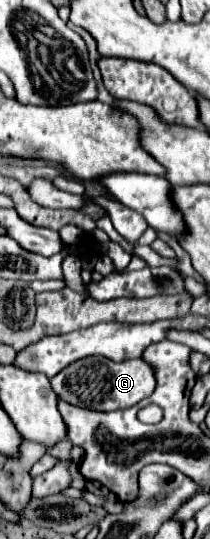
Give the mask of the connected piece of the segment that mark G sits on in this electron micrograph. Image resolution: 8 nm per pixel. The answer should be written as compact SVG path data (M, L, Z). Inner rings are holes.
M98 355L74 361L66 369L62 369L62 373L58 373L58 377L50 379L50 383L52 383L54 393L58 393L60 399L64 399L72 405L96 409L96 411L128 409L128 407L140 403L142 399L150 397L150 393L156 387L152 367L144 359L130 359L130 361L114 363L114 361L98 357Z

